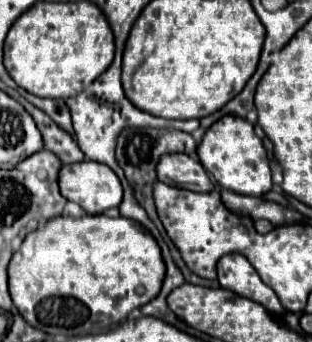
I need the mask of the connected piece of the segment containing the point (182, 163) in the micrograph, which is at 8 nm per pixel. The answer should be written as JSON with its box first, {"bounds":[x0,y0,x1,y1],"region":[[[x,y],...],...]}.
{"bounds":[157,153,213,193],"region":[[[185,153],[163,155],[157,163],[157,179],[195,193],[207,193],[213,189],[213,183],[201,163]]]}

